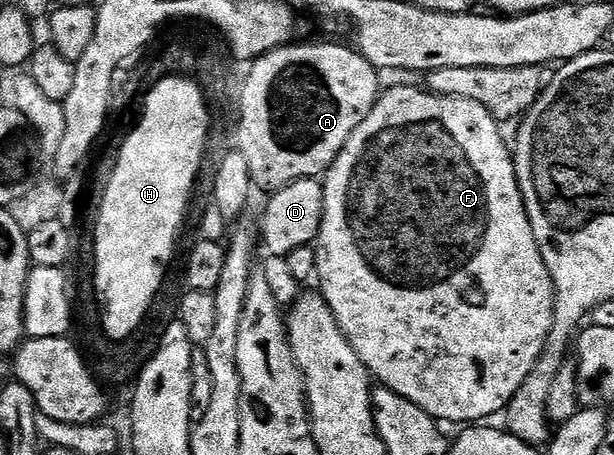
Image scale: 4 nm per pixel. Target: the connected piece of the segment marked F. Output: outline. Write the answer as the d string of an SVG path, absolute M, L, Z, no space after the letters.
M393 88L390 92L388 89L382 91L381 95L377 97L377 104L371 110L371 114L367 114L367 118L363 118L363 122L359 122L355 134L351 134L351 138L347 138L347 146L343 146L343 150L338 154L335 162L323 176L323 187L325 190L323 194L323 218L321 219L321 229L317 231L317 239L315 241L315 249L317 248L317 276L321 279L319 291L325 297L331 314L335 314L335 322L339 326L339 330L343 330L351 350L355 350L355 354L359 354L359 358L363 362L365 369L369 371L370 377L380 387L395 390L395 394L407 398L407 402L415 402L415 406L419 406L419 410L423 410L428 416L432 416L438 422L450 420L453 424L461 424L460 426L469 426L474 422L485 422L488 421L485 420L488 416L493 416L496 412L497 415L504 413L505 408L515 394L515 390L519 390L519 386L523 386L523 378L527 378L527 374L531 374L531 366L535 366L539 354L545 349L549 331L553 328L553 279L543 262L543 254L539 254L539 246L535 242L535 234L531 230L531 222L527 218L527 210L519 190L519 182L515 174L515 166L513 165L513 154L510 145L505 145L505 140L501 137L501 128L502 125L498 120L483 106L479 106L479 102L471 102L467 98L434 96L428 90L420 92L417 88Z

